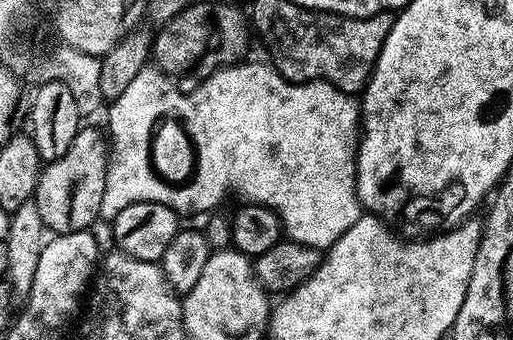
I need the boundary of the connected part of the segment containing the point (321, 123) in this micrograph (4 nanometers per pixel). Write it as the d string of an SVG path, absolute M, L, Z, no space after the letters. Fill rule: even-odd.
M243 60L236 65L226 66L224 70L219 70L216 74L206 75L200 81L203 83L192 94L187 95L179 95L175 91L176 83L158 68L144 68L137 72L137 76L126 86L125 92L106 107L106 110L108 108L108 127L106 126L106 129L109 131L110 165L107 168L107 175L105 176L105 196L101 196L100 219L105 220L107 218L106 220L114 220L121 211L129 208L129 204L137 204L138 202L165 204L183 216L186 216L186 214L199 214L202 210L211 212L219 208L219 205L223 202L223 197L232 190L233 193L240 194L243 197L242 201L244 203L264 206L272 210L275 213L275 217L279 219L282 233L290 241L300 242L320 252L327 251L334 242L341 240L341 236L345 232L349 232L349 228L353 228L353 224L357 224L357 220L361 216L359 197L357 196L357 188L355 187L355 153L359 151L359 135L361 133L360 103L352 95L341 92L333 84L329 84L328 82L287 82L275 71L274 66L268 64L266 61L263 61L264 63L247 61ZM177 102L180 105L182 115L188 118L191 133L195 135L195 141L197 141L199 147L199 175L195 180L195 185L190 186L188 190L176 190L172 189L172 187L162 186L162 182L155 182L155 178L150 177L150 171L147 171L147 129L149 128L149 123L151 123L156 115L160 114L160 111L170 109L171 105Z

